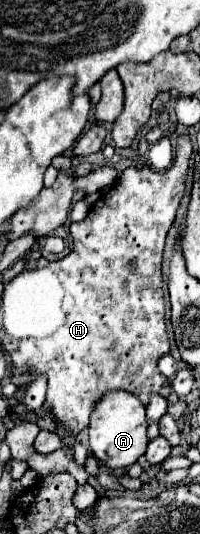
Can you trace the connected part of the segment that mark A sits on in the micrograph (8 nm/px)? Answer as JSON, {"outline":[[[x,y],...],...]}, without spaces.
{"outline":[[[109,390],[105,396],[101,396],[101,402],[93,408],[91,420],[89,420],[89,450],[91,454],[103,462],[105,466],[113,470],[127,468],[139,460],[139,456],[147,450],[147,418],[145,418],[145,406],[139,402],[135,394],[129,394],[125,390]]]}

